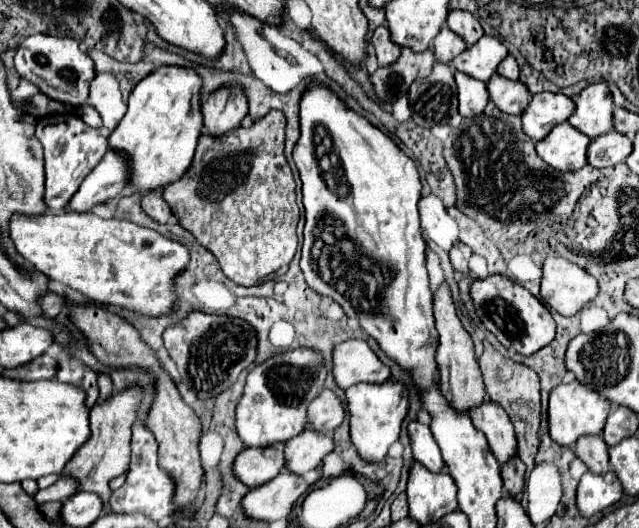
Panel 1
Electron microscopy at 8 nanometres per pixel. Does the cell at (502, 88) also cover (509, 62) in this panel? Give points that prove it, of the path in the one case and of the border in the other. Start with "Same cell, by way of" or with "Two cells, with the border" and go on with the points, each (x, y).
Two cells, with the border (497, 72), (500, 75), (503, 75), (505, 78), (511, 80), (516, 80), (519, 78)

